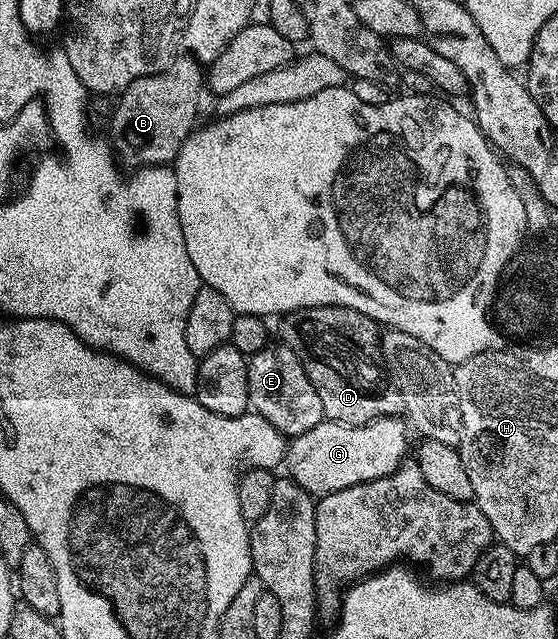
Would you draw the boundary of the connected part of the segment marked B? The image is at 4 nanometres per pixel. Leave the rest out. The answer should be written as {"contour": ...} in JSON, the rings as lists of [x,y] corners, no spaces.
{"contour":[[[180,56],[161,72],[133,80],[133,84],[129,84],[118,95],[119,103],[115,102],[110,111],[111,138],[109,137],[109,142],[114,153],[122,161],[124,158],[131,168],[166,166],[174,163],[181,144],[185,144],[187,135],[196,129],[195,117],[199,114],[199,97],[202,94],[205,94],[205,70],[200,62],[190,56]]]}

